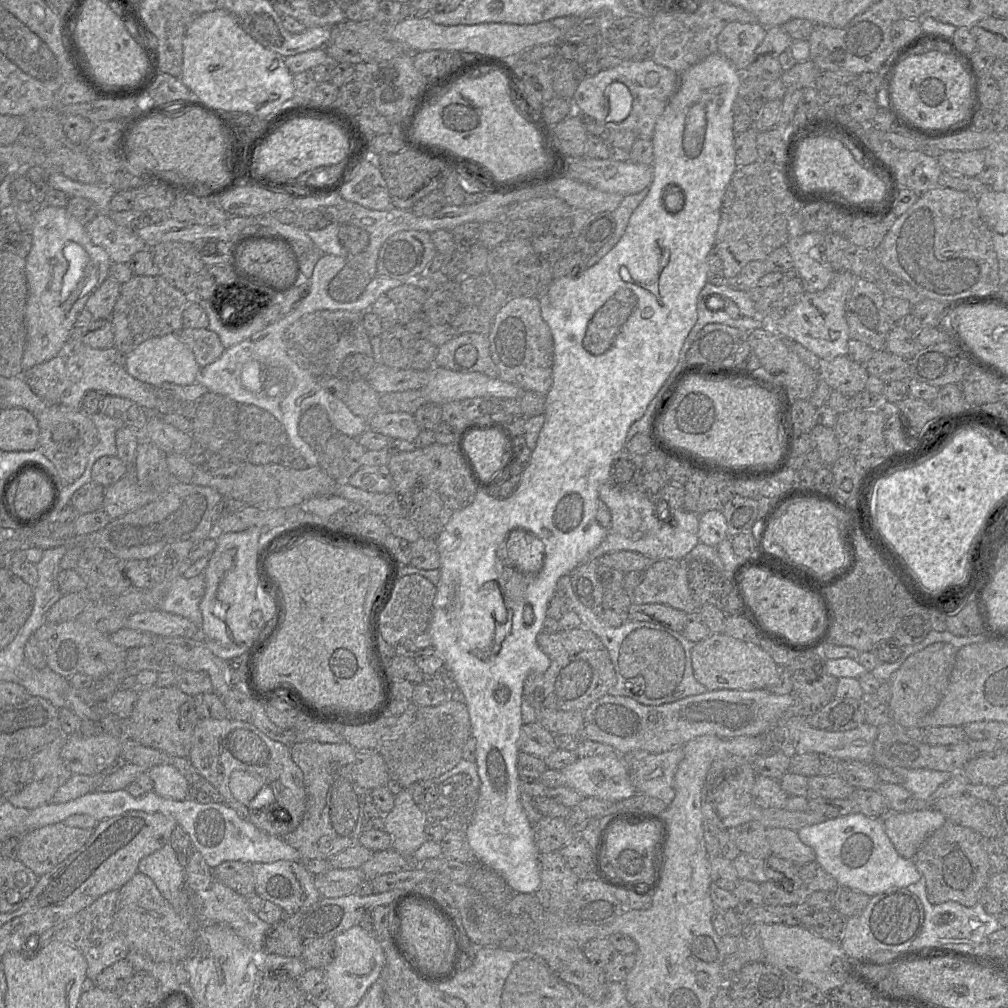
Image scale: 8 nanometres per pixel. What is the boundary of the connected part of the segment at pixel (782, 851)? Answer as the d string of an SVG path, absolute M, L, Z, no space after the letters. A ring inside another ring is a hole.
M767 828L767 841L772 855L790 861L795 865L803 865L815 861L814 851L798 837L797 831L786 828Z

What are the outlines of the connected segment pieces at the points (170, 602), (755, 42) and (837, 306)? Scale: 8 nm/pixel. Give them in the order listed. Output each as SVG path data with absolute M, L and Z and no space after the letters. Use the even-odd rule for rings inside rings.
M203 572L192 578L176 577L158 608L183 616L198 626L202 624L200 603L204 597L206 581Z
M731 22L717 38L718 53L742 72L749 67L755 50L763 42L767 29L759 23Z
M834 271L830 284L822 291L804 292L794 297L790 310L780 318L771 319L766 325L787 340L793 340L820 359L832 360L847 355L849 327L846 321L846 300L857 277L849 271Z

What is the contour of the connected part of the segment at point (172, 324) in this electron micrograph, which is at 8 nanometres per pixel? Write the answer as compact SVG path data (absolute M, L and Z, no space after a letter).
M133 275L128 282L121 284L121 292L110 317L114 347L125 355L150 338L178 333L183 328L182 313L189 302L190 297L160 275Z

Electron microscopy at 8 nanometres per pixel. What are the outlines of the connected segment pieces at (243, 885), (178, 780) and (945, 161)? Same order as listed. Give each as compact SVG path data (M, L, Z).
M225 861L213 869L214 878L242 896L255 894L252 863Z
M163 763L152 767L147 772L154 781L156 794L180 801L189 798L189 782L173 765Z
M945 151L937 160L944 171L976 177L985 168L985 151Z

